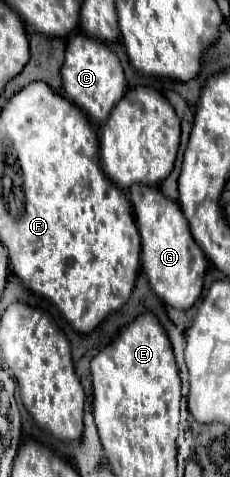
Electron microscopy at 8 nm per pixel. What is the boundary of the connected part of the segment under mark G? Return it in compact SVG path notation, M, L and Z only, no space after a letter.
M135 184L129 190L129 200L141 234L141 268L149 278L149 286L167 306L179 310L191 308L203 290L207 258L195 244L181 208L159 188L143 184Z

